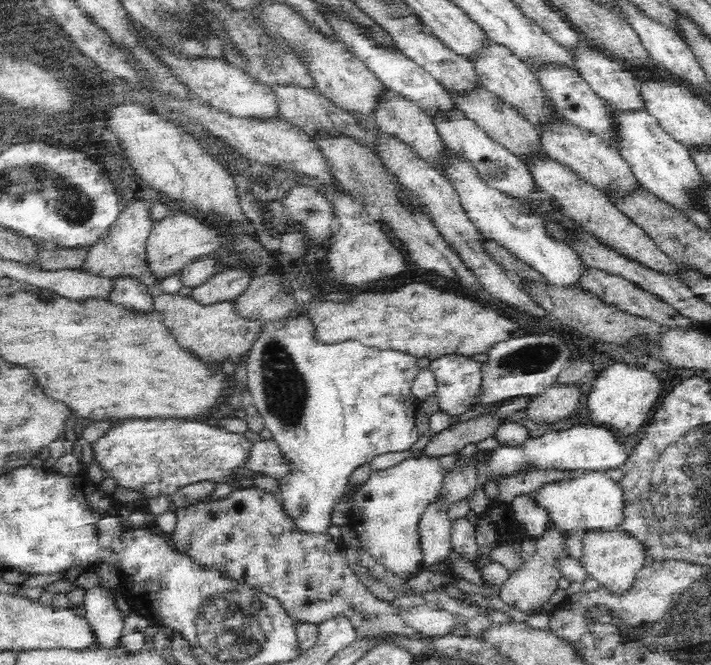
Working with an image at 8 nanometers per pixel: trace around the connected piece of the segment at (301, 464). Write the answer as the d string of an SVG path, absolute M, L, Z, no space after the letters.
M294 315L292 319L288 318L280 323L268 323L264 325L262 327L260 336L256 339L256 342L249 351L250 354L247 358L247 390L249 390L250 394L252 395L254 406L257 408L261 416L262 423L264 423L264 428L266 428L266 430L270 430L270 434L272 434L272 438L270 440L276 443L276 446L278 446L278 451L280 451L280 457L282 457L282 461L288 465L288 470L286 470L284 474L280 474L278 478L274 478L276 479L276 492L272 492L272 494L274 494L274 497L276 497L276 501L280 503L282 513L286 513L288 521L292 521L292 525L294 525L294 531L296 531L296 533L302 533L304 535L329 535L329 526L332 526L333 523L332 515L334 507L342 500L344 494L346 494L347 487L349 486L349 478L352 476L352 473L357 468L368 465L369 462L372 462L373 458L376 458L376 456L388 453L410 451L410 448L412 448L412 446L414 446L418 440L418 430L416 429L416 425L414 425L414 420L415 411L418 409L419 404L417 404L416 400L413 398L413 396L411 396L412 381L414 380L414 376L418 374L418 370L420 370L420 367L418 367L418 364L416 363L417 357L408 353L398 352L398 350L382 350L380 348L367 347L356 341L344 341L336 344L320 344L312 339L312 325L310 325L310 321L308 321L306 317L298 317L297 315Z

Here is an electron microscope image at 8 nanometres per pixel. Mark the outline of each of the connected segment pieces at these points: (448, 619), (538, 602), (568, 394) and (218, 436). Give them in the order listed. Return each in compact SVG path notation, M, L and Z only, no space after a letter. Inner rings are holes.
M428 604L421 607L402 609L402 617L410 623L410 627L422 631L426 635L444 637L452 632L454 622L463 625L466 621L458 621L458 618L447 612L437 612Z
M550 527L536 539L536 551L529 557L522 568L514 571L500 586L500 599L509 607L518 612L526 612L526 614L534 614L538 610L543 610L548 605L554 591L557 589L556 584L561 577L560 571L554 567L554 558L558 556L566 556L567 553L563 549L563 543L568 534L561 533Z
M555 386L533 396L526 417L534 423L558 425L579 405L578 388Z
M162 418L125 419L115 422L113 427L100 437L93 445L95 458L101 468L117 481L119 488L141 489L145 498L156 494L174 494L176 490L200 482L200 480L223 481L233 485L233 480L238 477L231 471L243 466L250 448L250 441L240 433L226 431L215 423L201 423L200 420L170 420Z

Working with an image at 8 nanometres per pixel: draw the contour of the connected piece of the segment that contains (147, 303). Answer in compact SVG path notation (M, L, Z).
M116 274L110 277L112 284L104 301L120 306L134 315L150 316L155 310L155 297L149 286L133 274Z

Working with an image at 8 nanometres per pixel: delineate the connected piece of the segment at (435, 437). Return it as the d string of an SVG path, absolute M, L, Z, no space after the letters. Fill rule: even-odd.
M489 413L456 421L447 429L434 433L425 448L420 450L421 456L438 459L444 455L458 455L464 446L488 438L498 427L498 419Z

